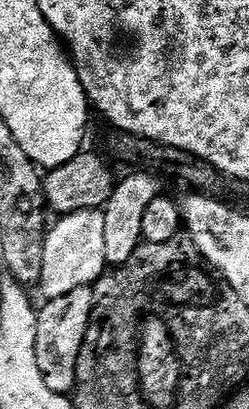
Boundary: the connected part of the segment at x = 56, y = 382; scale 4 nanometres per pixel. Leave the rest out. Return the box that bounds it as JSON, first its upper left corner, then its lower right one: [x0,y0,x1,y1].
[36,288,92,393]

